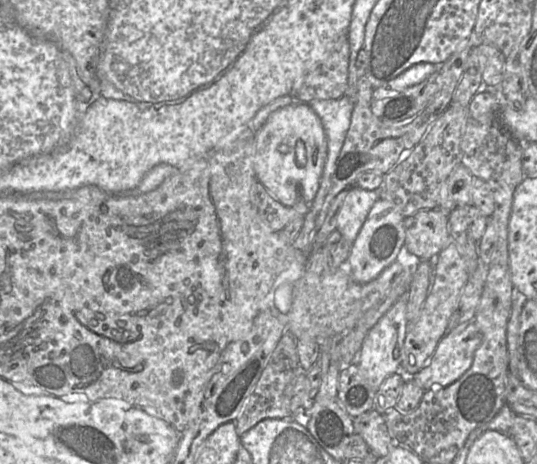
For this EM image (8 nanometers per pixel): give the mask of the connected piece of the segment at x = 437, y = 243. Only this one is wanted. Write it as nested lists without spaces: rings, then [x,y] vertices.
[[[421,210],[404,218],[407,250],[421,260],[437,258],[450,240],[447,214],[441,210]]]

